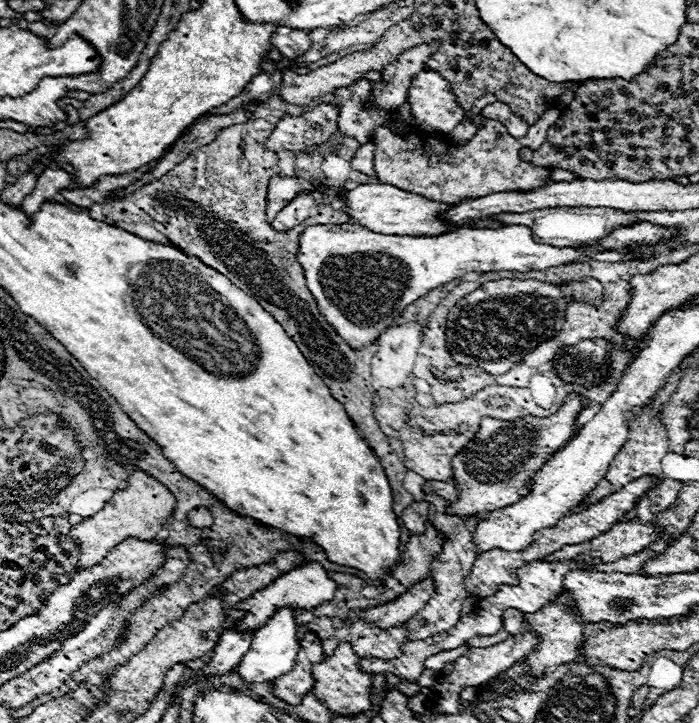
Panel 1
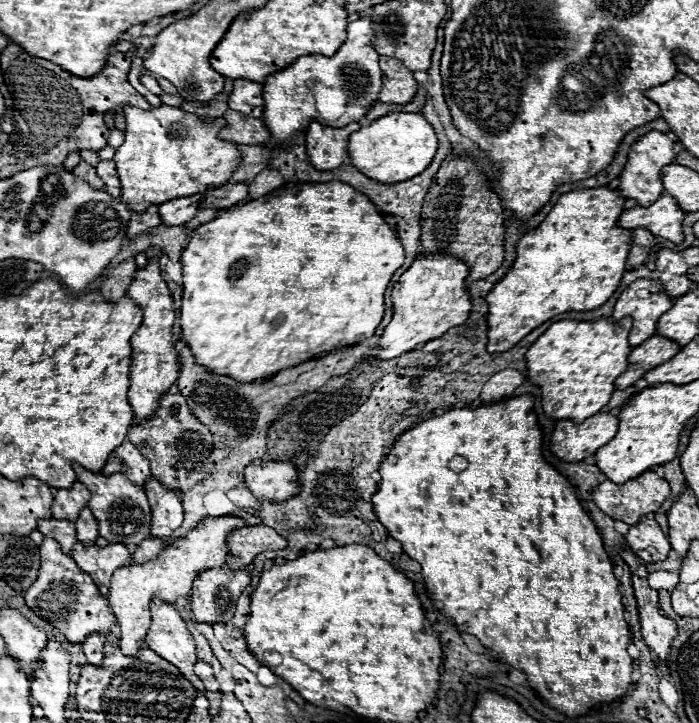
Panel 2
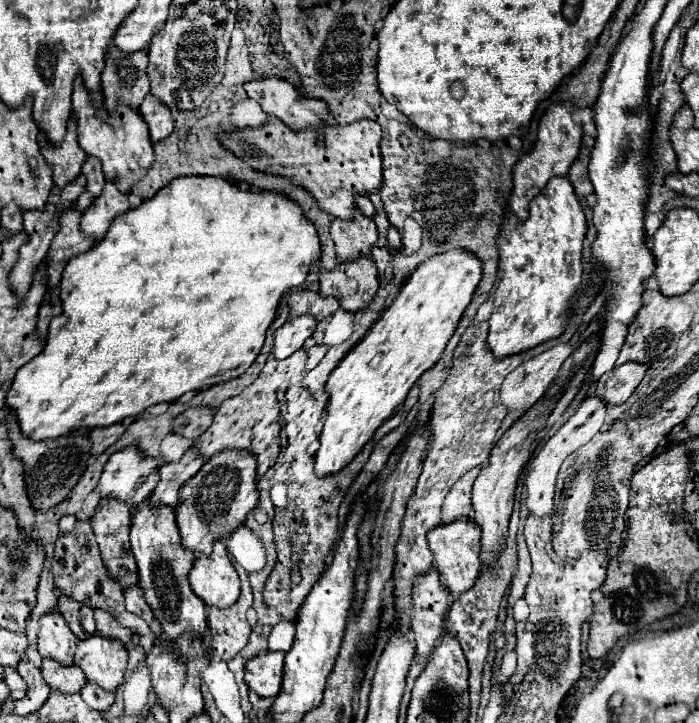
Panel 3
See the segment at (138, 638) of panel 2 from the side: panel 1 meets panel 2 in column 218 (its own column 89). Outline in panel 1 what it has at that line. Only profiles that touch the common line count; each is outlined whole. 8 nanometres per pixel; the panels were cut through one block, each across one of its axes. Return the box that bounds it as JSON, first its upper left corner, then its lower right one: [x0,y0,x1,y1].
[72,470,176,568]

